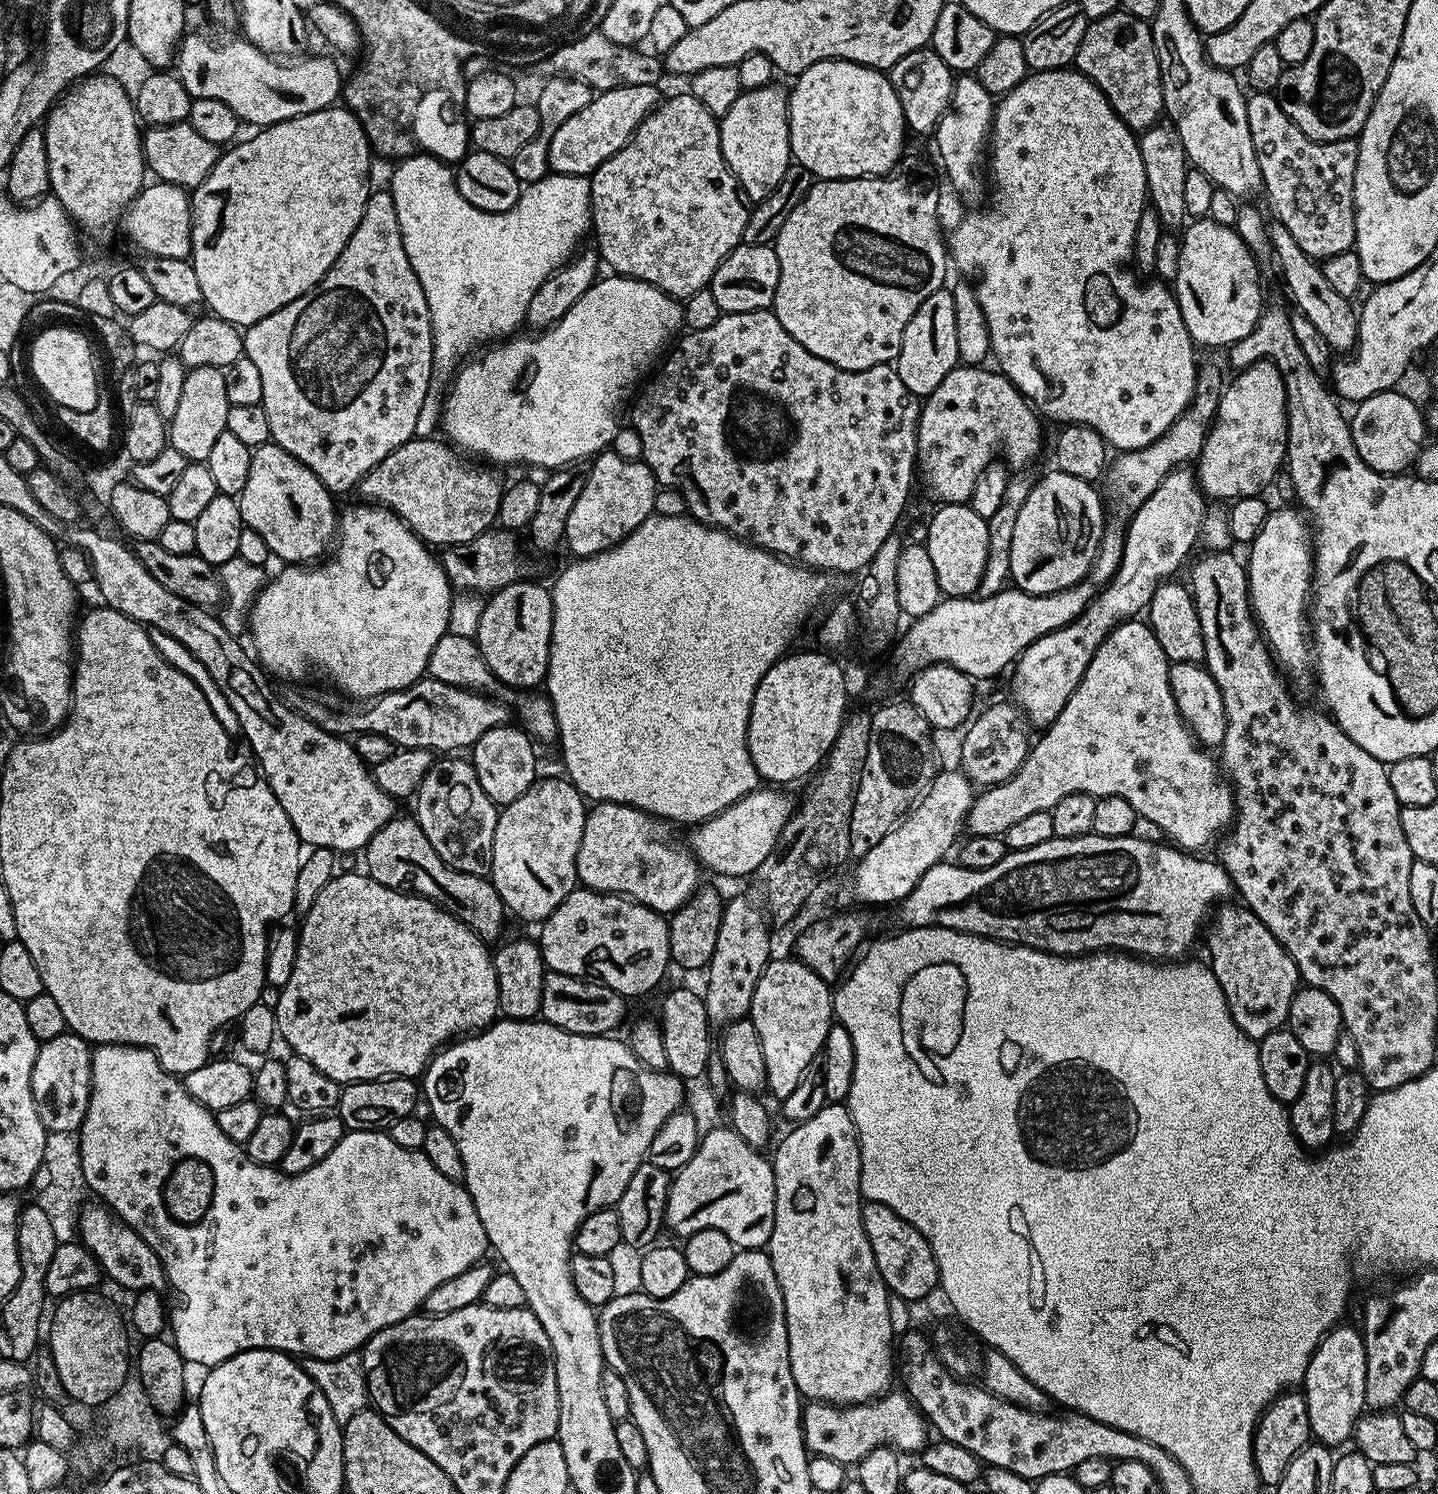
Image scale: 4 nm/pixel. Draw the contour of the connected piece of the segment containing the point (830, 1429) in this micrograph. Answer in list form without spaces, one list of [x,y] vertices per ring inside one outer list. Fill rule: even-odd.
[[[889,1390],[875,1400],[865,1404],[837,1406],[823,1402],[812,1402],[803,1409],[804,1447],[814,1456],[834,1458],[834,1462],[845,1466],[860,1463],[870,1450],[895,1448],[901,1454],[919,1453],[929,1443],[929,1425],[915,1402],[903,1390]]]

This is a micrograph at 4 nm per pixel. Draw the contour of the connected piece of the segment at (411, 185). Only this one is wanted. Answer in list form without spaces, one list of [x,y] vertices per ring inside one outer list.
[[[421,154],[401,159],[397,164],[400,165],[393,170],[390,185],[394,210],[398,210],[398,226],[402,230],[406,258],[410,258],[414,274],[418,274],[418,282],[422,282],[422,294],[426,294],[432,323],[432,381],[426,402],[422,402],[422,414],[418,414],[416,436],[432,438],[442,424],[446,385],[461,361],[471,353],[468,351],[479,349],[480,340],[496,342],[511,337],[514,328],[525,323],[530,298],[534,298],[538,286],[572,259],[580,236],[589,235],[592,181],[587,176],[549,174],[538,182],[523,185],[518,202],[510,210],[487,212],[470,206],[470,202],[462,198],[453,169],[445,161]]]

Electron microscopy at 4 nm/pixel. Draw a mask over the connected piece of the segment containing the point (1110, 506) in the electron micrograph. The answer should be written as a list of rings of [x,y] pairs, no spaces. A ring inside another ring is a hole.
[[[1201,367],[1196,374],[1196,391],[1192,393],[1192,398],[1188,402],[1187,408],[1170,430],[1162,434],[1150,446],[1139,448],[1133,452],[1120,452],[1119,455],[1109,463],[1103,477],[1103,495],[1106,497],[1106,508],[1109,513],[1116,516],[1131,517],[1133,511],[1162,486],[1162,482],[1176,468],[1183,468],[1191,465],[1199,457],[1202,446],[1208,437],[1208,430],[1212,427],[1212,422],[1216,418],[1216,411],[1220,405],[1220,372],[1216,368]]]

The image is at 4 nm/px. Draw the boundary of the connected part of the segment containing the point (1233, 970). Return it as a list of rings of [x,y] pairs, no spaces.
[[[1226,906],[1215,911],[1216,922],[1207,927],[1208,950],[1216,983],[1222,986],[1224,1002],[1232,1015],[1232,1022],[1248,1035],[1249,1041],[1259,1042],[1266,1034],[1285,1027],[1290,1014],[1290,1002],[1301,987],[1297,964],[1282,947],[1261,919],[1247,907]]]

